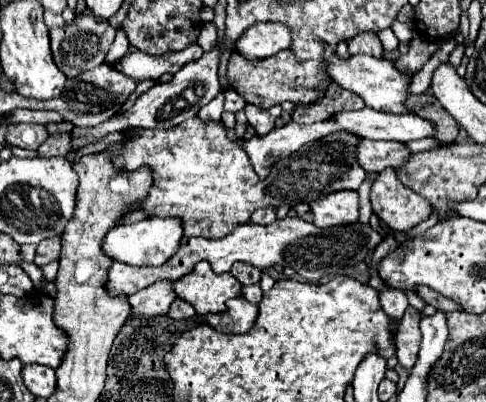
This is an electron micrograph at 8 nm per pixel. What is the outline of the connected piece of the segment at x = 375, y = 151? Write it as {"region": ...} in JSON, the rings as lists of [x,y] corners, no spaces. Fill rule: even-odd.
{"region":[[[359,141],[355,149],[355,159],[367,173],[379,173],[387,167],[397,169],[409,159],[409,155],[409,149],[399,141]]]}

